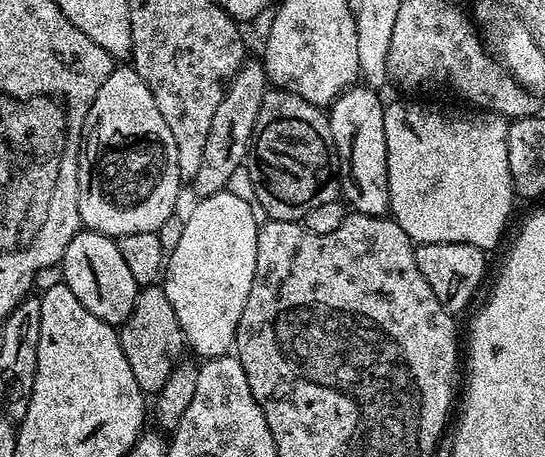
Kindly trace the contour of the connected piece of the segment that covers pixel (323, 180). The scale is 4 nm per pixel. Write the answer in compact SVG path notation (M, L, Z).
M269 88L254 124L247 169L251 184L255 184L257 202L263 204L272 220L301 222L311 208L338 201L341 175L337 172L328 113L286 90Z

